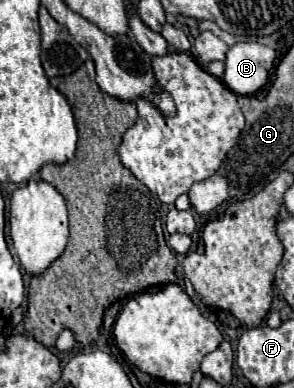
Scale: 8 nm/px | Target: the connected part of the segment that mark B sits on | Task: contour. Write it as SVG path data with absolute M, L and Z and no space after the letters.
M240 42L234 44L228 54L226 54L226 72L224 72L224 84L236 92L238 96L250 96L254 92L258 92L260 88L264 88L266 80L268 80L268 72L272 70L276 62L276 50L258 42Z

